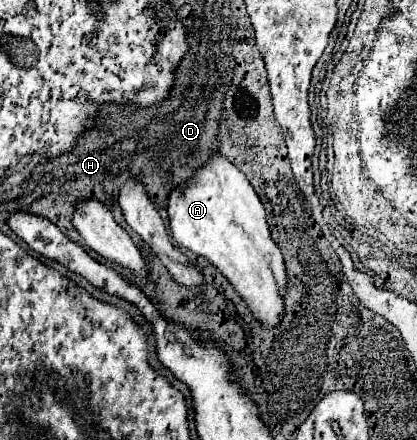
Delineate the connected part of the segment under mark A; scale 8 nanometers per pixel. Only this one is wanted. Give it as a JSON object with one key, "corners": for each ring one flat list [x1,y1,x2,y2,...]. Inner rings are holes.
{"corners":[[215,154,205,168,195,172,195,178,185,190,177,188,171,192,169,224,173,240,197,256,207,258,227,278,265,330,281,324,287,288,283,254,271,238,259,196,237,166,225,156]]}

